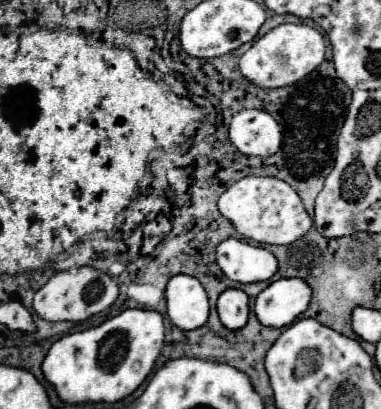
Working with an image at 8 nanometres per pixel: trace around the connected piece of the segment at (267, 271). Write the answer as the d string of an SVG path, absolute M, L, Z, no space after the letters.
M227 238L217 246L217 264L229 280L239 284L265 282L277 272L277 260L269 250L235 238Z

